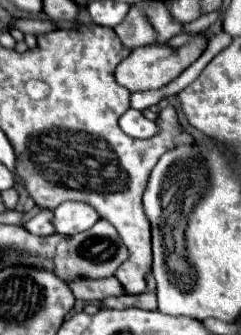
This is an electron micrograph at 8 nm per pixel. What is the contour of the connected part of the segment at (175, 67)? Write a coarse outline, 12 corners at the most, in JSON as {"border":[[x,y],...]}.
{"border":[[202,33],[180,49],[138,47],[116,81],[152,91],[174,81],[206,49]]}

